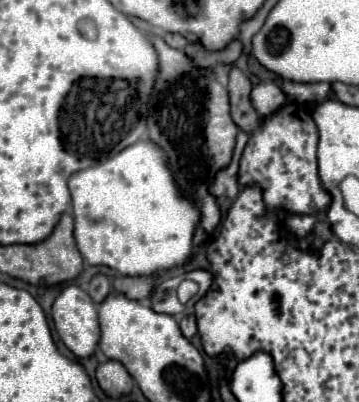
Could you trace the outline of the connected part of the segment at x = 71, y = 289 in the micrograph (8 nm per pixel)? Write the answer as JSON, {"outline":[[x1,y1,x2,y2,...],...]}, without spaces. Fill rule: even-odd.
{"outline":[[65,285,51,307,51,317,61,341,77,355,89,357,99,343,97,305,87,291,77,285]]}

